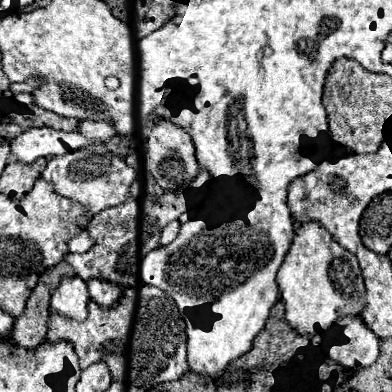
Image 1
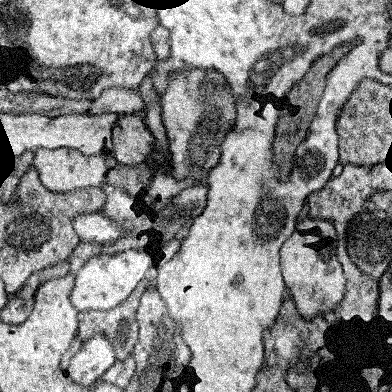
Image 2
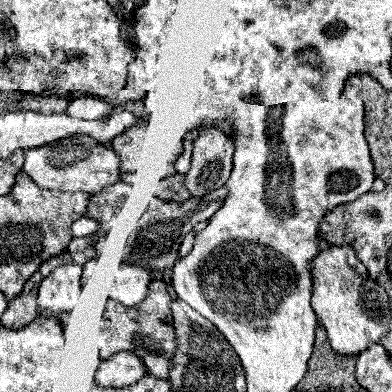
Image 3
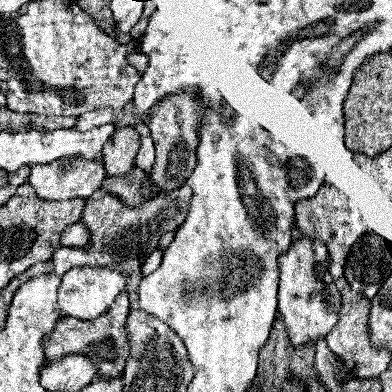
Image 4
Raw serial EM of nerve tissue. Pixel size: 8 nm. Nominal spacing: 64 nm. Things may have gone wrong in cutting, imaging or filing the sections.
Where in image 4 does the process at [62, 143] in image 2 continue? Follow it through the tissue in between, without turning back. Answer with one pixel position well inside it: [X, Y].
[10, 151]

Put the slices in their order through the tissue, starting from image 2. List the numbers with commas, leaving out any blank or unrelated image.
2, 4, 3, 1

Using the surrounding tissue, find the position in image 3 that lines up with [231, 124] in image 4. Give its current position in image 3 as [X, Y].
[275, 130]

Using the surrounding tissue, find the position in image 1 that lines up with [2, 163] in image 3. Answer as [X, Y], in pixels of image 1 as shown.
[24, 170]

